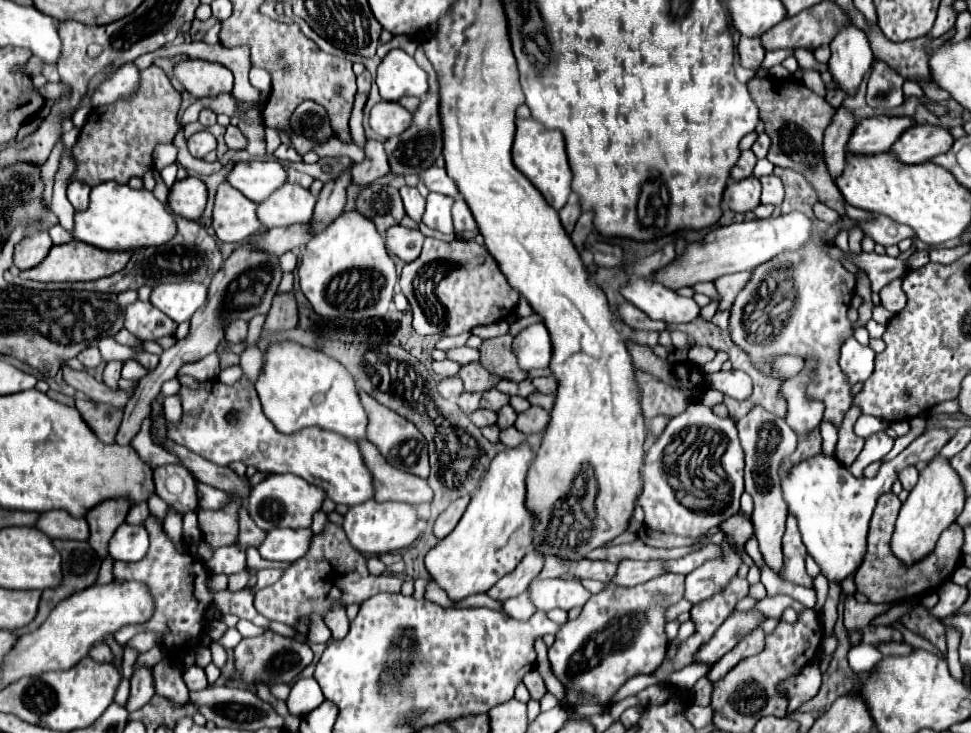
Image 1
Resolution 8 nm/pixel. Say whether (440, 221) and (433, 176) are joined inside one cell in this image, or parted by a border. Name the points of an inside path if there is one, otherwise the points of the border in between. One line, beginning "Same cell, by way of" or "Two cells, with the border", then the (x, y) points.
Two cells, with the border (430, 192), (442, 193), (443, 195), (454, 197), (455, 199)

